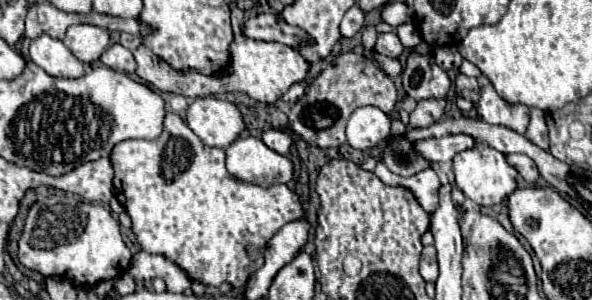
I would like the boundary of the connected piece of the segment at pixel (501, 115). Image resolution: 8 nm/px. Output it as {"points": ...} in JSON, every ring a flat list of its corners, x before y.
{"points":[[492,84,482,86,480,90,480,100,476,104,478,114,484,122,488,124,498,124,506,126,518,134,524,134,528,128,528,118,530,118,530,108,524,104,508,104,504,98,496,94]]}

